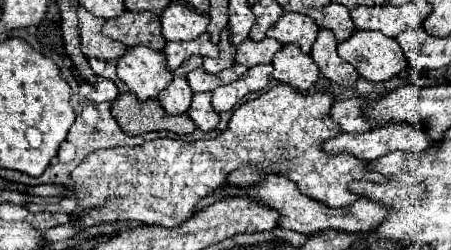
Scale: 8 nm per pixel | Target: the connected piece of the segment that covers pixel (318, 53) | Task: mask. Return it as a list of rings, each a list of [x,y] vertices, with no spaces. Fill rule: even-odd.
[[[320,29],[318,39],[316,39],[316,43],[314,43],[310,55],[312,55],[314,61],[318,63],[320,73],[322,73],[326,79],[330,79],[330,81],[334,81],[334,83],[338,83],[338,85],[350,87],[350,85],[354,85],[356,79],[360,77],[358,71],[356,71],[356,67],[348,65],[348,63],[336,53],[336,39],[334,39],[334,33],[332,33],[332,31]]]

